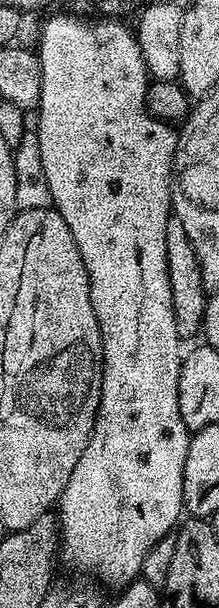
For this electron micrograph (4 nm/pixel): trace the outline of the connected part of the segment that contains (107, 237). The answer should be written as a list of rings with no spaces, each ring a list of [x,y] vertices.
[[[52,16],[40,28],[38,55],[42,70],[42,94],[38,105],[38,150],[42,150],[42,170],[46,170],[46,180],[50,186],[51,207],[55,208],[58,214],[62,214],[66,226],[70,226],[70,234],[74,234],[78,254],[82,254],[82,262],[86,266],[90,286],[90,302],[98,318],[104,351],[100,405],[96,411],[92,437],[90,442],[86,442],[86,450],[82,450],[82,458],[78,458],[74,466],[74,474],[70,474],[70,482],[66,482],[58,501],[58,509],[60,508],[60,512],[58,511],[59,547],[62,549],[62,560],[64,556],[65,562],[70,567],[77,568],[80,572],[93,572],[97,576],[95,579],[101,585],[123,586],[131,584],[141,575],[142,562],[146,562],[146,554],[150,554],[154,542],[158,542],[158,538],[169,535],[181,523],[182,513],[185,511],[184,467],[190,433],[182,422],[182,414],[178,410],[178,378],[182,359],[182,341],[174,322],[170,278],[166,262],[166,226],[173,215],[174,161],[178,136],[171,123],[157,120],[148,110],[150,83],[148,67],[144,65],[142,50],[136,41],[135,31],[129,25],[127,28],[126,25],[119,24],[116,20],[83,20],[80,16]]]

